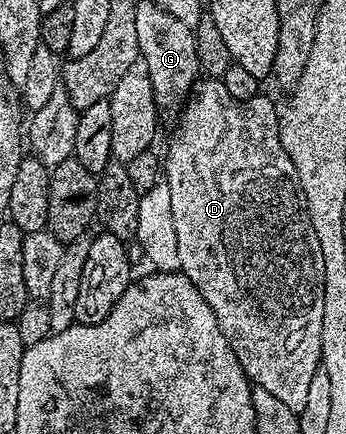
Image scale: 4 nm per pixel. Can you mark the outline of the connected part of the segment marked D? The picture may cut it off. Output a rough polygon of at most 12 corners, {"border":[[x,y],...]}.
{"border":[[203,78],[166,147],[180,270],[304,409],[326,254],[266,93]]}

